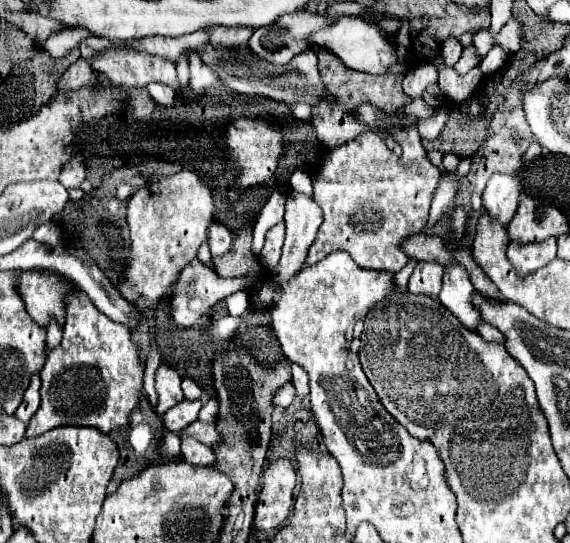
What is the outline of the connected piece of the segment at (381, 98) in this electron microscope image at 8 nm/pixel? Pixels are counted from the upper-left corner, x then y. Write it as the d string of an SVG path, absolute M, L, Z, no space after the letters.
M326 48L318 50L318 70L320 70L320 78L326 90L330 90L330 98L322 98L322 102L312 106L312 116L308 124L312 124L318 140L326 148L332 150L336 146L342 146L370 128L362 120L360 114L350 114L350 110L356 110L362 104L374 104L376 108L380 108L382 122L388 122L388 124L398 122L398 124L410 126L410 118L408 114L402 114L402 106L412 102L412 98L402 92L402 80L404 80L402 74L374 76L374 74L362 74L362 72L350 70L348 66L342 66L342 60L336 54L330 54Z

